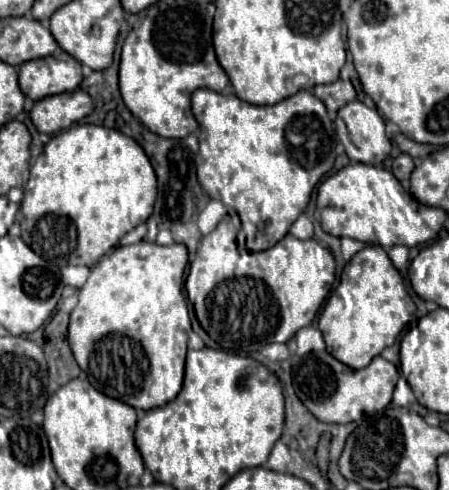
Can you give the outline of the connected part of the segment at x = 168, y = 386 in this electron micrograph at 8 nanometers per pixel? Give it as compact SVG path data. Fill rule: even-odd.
M147 220L147 225L147 235L140 243L116 247L110 255L102 257L92 267L70 265L62 269L64 285L82 287L86 283L78 293L78 305L70 313L68 327L68 343L74 351L76 363L98 391L136 409L154 409L172 401L182 387L186 341L187 351L200 350L190 347L190 341L196 335L191 327L191 320L195 321L196 315L190 302L186 307L186 299L182 295L182 277L184 269L190 263L188 247L176 241L172 245L158 245L158 233L164 229L158 229L152 220Z

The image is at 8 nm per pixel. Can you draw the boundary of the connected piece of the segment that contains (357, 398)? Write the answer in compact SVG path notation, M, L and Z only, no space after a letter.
M312 351L300 357L294 365L294 389L306 409L324 423L350 423L364 415L382 411L392 401L392 391L398 381L398 369L384 357L374 357L364 369L350 369L334 359L328 351Z

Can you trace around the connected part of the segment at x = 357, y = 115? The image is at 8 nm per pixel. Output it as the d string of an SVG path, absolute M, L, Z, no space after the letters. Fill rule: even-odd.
M362 101L346 103L338 111L336 131L352 161L380 165L390 155L392 145L384 133L384 119Z

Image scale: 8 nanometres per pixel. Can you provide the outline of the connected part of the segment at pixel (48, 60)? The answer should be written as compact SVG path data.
M56 49L44 59L32 59L18 67L20 89L26 97L38 101L48 95L74 91L84 75L82 65L62 49Z

